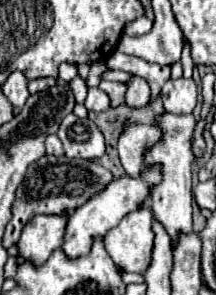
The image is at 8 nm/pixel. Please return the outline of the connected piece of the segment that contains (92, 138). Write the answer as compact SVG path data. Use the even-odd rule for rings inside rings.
M74 114L66 116L60 124L58 138L64 144L68 158L80 156L86 160L100 158L104 154L104 136L92 120L80 120Z

